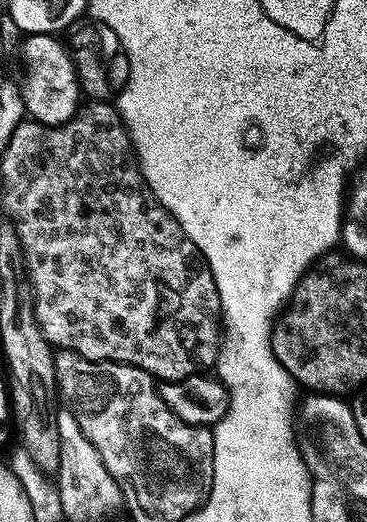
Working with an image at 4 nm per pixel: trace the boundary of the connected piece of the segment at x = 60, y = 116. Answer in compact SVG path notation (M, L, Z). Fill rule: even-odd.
M30 34L24 41L19 89L26 115L42 126L61 126L70 122L79 109L79 87L66 45L60 37L51 34Z

